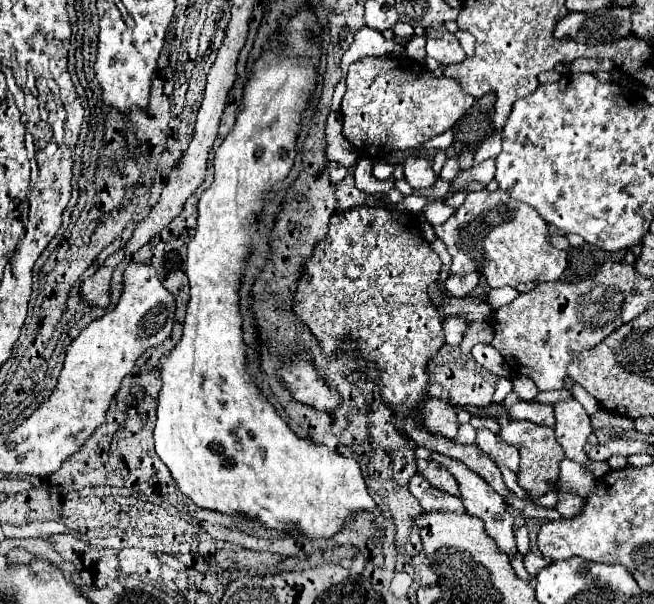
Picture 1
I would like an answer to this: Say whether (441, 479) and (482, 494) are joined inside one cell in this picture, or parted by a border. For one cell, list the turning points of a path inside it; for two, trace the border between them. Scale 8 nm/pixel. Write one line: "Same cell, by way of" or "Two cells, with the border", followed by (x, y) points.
Two cells, with the border (432, 460), (439, 461), (439, 464), (442, 464), (443, 468), (446, 468), (447, 472), (454, 476), (459, 485), (460, 496)

